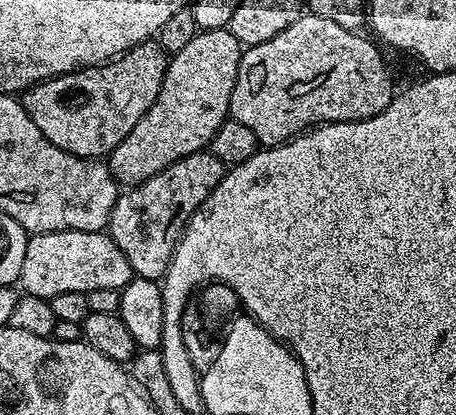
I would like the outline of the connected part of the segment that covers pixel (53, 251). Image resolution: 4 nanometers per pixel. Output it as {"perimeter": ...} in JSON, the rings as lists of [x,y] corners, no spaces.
{"perimeter":[[[41,231],[28,240],[18,283],[23,294],[52,300],[60,293],[120,291],[132,278],[130,261],[104,231]]]}

